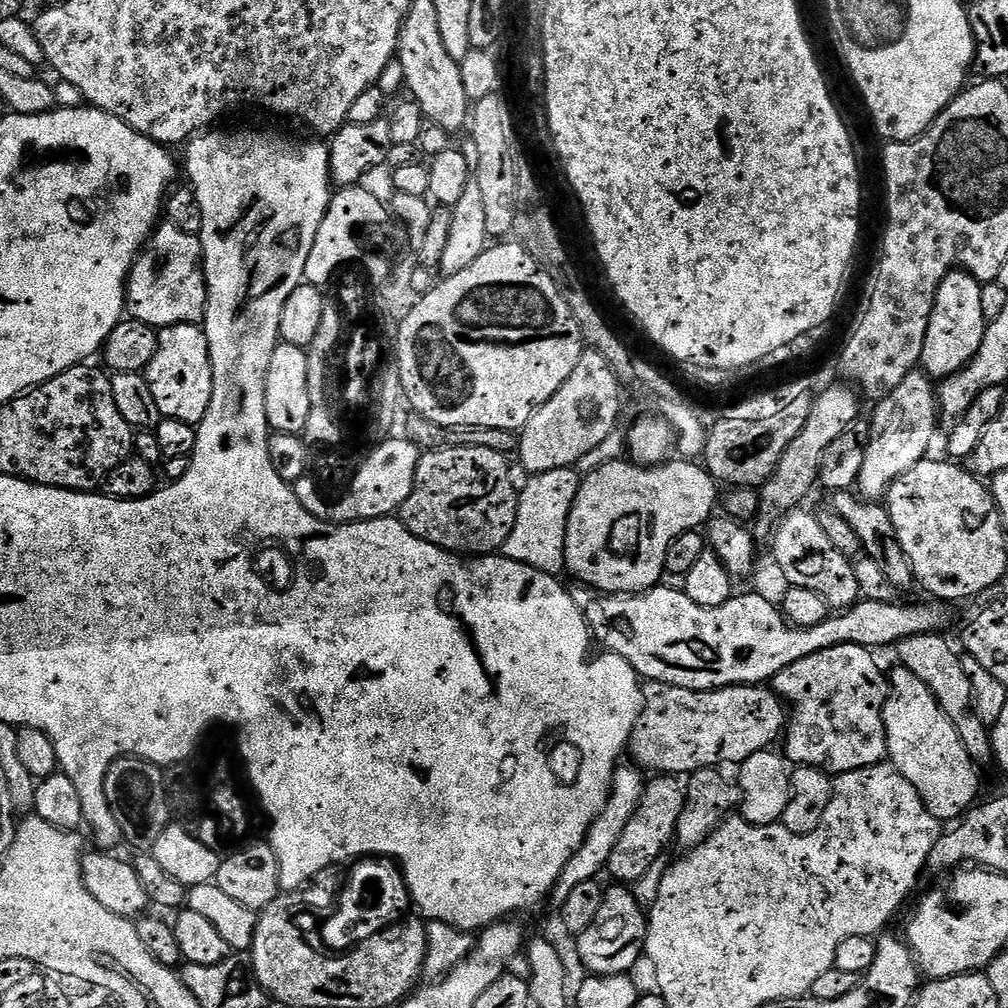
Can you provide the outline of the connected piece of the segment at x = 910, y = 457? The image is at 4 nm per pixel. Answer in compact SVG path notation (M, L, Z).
M917 370L905 378L902 386L875 405L873 436L871 432L864 445L864 461L858 481L858 492L866 499L876 500L879 496L881 499L899 476L929 455L928 447L936 434L937 396L933 381L923 371Z

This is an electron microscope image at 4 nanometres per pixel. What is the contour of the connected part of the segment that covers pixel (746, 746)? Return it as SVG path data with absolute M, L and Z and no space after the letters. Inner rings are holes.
M648 682L643 685L644 709L628 739L627 751L641 769L656 768L660 774L691 774L703 768L719 769L720 764L739 766L752 754L771 749L786 728L786 706L771 687L759 684L735 684L709 692L695 692L669 684Z

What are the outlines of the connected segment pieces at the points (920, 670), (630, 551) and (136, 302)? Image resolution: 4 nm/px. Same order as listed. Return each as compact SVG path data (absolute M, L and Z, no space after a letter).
M933 634L930 636L911 636L901 640L898 645L899 663L910 669L918 678L922 678L922 682L926 682L926 686L934 694L941 710L954 726L954 730L958 730L958 738L962 738L962 746L966 746L966 754L972 759L972 763L977 766L991 765L994 757L989 725L983 724L978 718L972 702L970 678L966 678L966 674L962 670L962 662L958 652L955 652L943 640L944 638L943 635Z
M627 459L611 460L583 477L574 498L566 534L566 568L590 587L601 588L599 591L604 594L647 592L660 583L670 542L683 532L699 529L699 524L703 525L713 515L712 507L718 504L718 484L699 463L687 464L680 460L677 464L668 462L663 466L641 467Z
M161 223L136 257L132 273L128 276L127 315L157 330L176 324L200 326L207 307L208 283L204 281L199 239L178 230L173 224Z

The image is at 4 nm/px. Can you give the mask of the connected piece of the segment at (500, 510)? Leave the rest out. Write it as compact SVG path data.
M467 444L461 448L433 448L421 455L410 498L400 507L398 518L420 540L430 542L446 552L464 558L479 558L499 553L510 530L514 530L514 518L518 510L517 485L512 485L512 472L503 451L482 444Z

